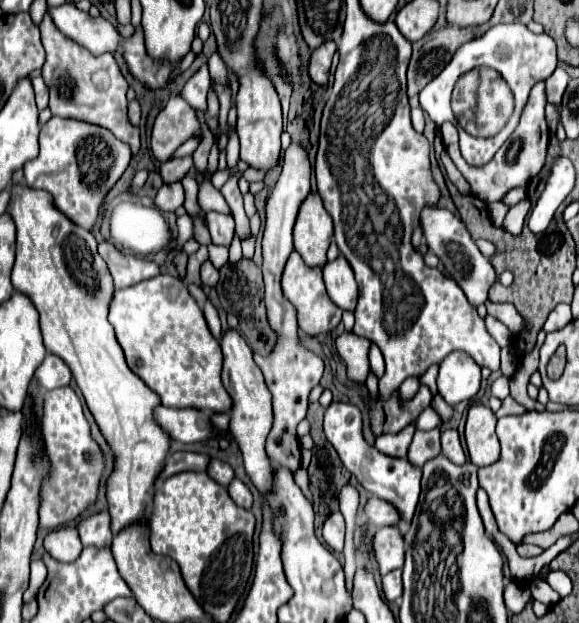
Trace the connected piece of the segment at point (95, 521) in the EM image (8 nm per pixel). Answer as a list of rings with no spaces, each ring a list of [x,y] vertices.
[[[100,512],[80,522],[78,526],[82,546],[106,548],[112,544],[112,530],[110,530],[110,514]]]

